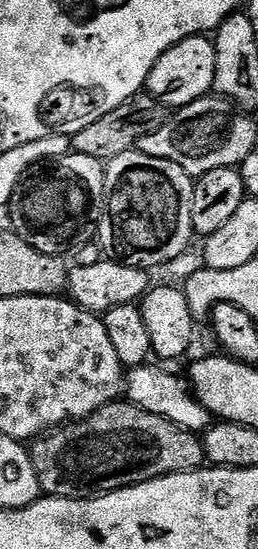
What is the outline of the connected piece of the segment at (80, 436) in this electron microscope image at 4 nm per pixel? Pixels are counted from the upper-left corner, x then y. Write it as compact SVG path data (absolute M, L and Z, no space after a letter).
M115 402L92 413L87 420L63 424L37 437L29 445L29 450L43 493L47 497L64 500L85 500L161 476L196 472L207 463L199 433L176 426L168 422L168 418L160 418L160 414L148 414L148 410L140 410L129 402Z

